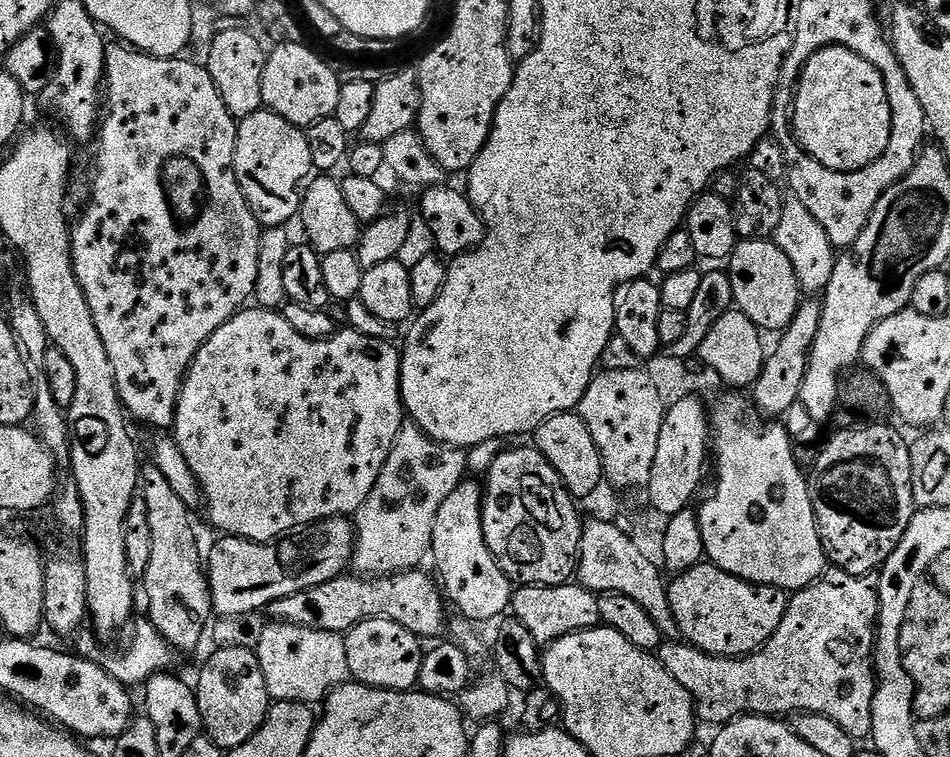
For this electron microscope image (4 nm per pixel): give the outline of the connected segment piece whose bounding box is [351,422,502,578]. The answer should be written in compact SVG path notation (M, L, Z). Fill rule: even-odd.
M408 422L401 428L400 432L396 435L394 446L390 450L390 454L386 458L386 466L382 466L382 470L378 474L378 482L374 482L374 490L370 490L370 498L366 498L366 502L354 514L354 527L356 529L356 549L352 555L351 567L357 573L363 574L368 578L375 578L378 576L394 576L398 572L410 572L421 567L420 564L431 553L432 550L432 535L434 534L434 520L438 515L438 508L442 506L446 498L449 498L456 487L466 480L464 471L469 468L472 472L480 472L486 474L490 470L490 466L494 466L494 458L498 458L498 454L502 451L502 444L500 440L487 440L478 446L467 449L467 451L459 448L451 448L449 444L439 444L438 441L430 439L422 429L416 427L415 424Z

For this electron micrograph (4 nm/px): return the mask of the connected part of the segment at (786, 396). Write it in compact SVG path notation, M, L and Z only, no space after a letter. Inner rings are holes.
M816 298L801 299L800 308L787 328L779 333L776 345L765 355L760 377L751 385L752 400L764 418L782 418L794 406L794 398L798 398L798 390L802 390L802 382L806 378L808 356L812 353L812 343L818 334L818 322L822 322L821 301Z

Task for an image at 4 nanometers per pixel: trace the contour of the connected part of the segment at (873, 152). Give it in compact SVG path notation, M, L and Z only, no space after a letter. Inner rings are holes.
M824 47L812 55L803 68L793 97L792 133L804 152L827 169L835 172L852 173L864 169L876 161L890 142L893 114L886 93L882 74L866 58L854 53L848 47Z

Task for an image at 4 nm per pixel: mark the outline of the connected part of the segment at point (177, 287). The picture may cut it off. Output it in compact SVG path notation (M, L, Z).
M112 42L104 49L104 82L106 85L106 99L102 104L102 119L98 125L98 131L94 137L94 145L96 144L96 169L92 172L92 197L88 200L88 205L84 208L84 213L80 216L80 221L75 221L74 227L71 229L72 234L72 264L76 268L76 277L82 286L82 290L86 294L86 302L90 306L90 314L94 314L94 326L98 326L98 334L102 334L102 346L106 346L106 354L110 354L110 366L114 366L114 382L116 389L120 395L120 402L124 405L124 411L133 421L137 420L140 424L149 424L152 428L160 428L156 430L168 430L176 423L176 403L180 397L180 388L184 384L184 375L188 373L188 368L192 364L192 359L198 354L200 347L208 341L210 334L214 334L214 330L218 330L218 326L222 326L230 317L235 316L249 303L248 300L252 296L252 291L256 288L256 283L260 280L260 232L262 226L254 218L254 214L250 210L250 206L246 202L246 198L242 194L242 190L238 186L238 178L234 166L234 150L236 149L236 125L238 123L236 117L230 114L230 110L226 110L226 102L222 102L222 94L218 94L218 86L214 86L214 78L210 78L207 67L203 63L195 64L192 60L184 60L185 58L158 58L157 56L147 56L144 52L138 52L131 47L125 46L120 42Z

